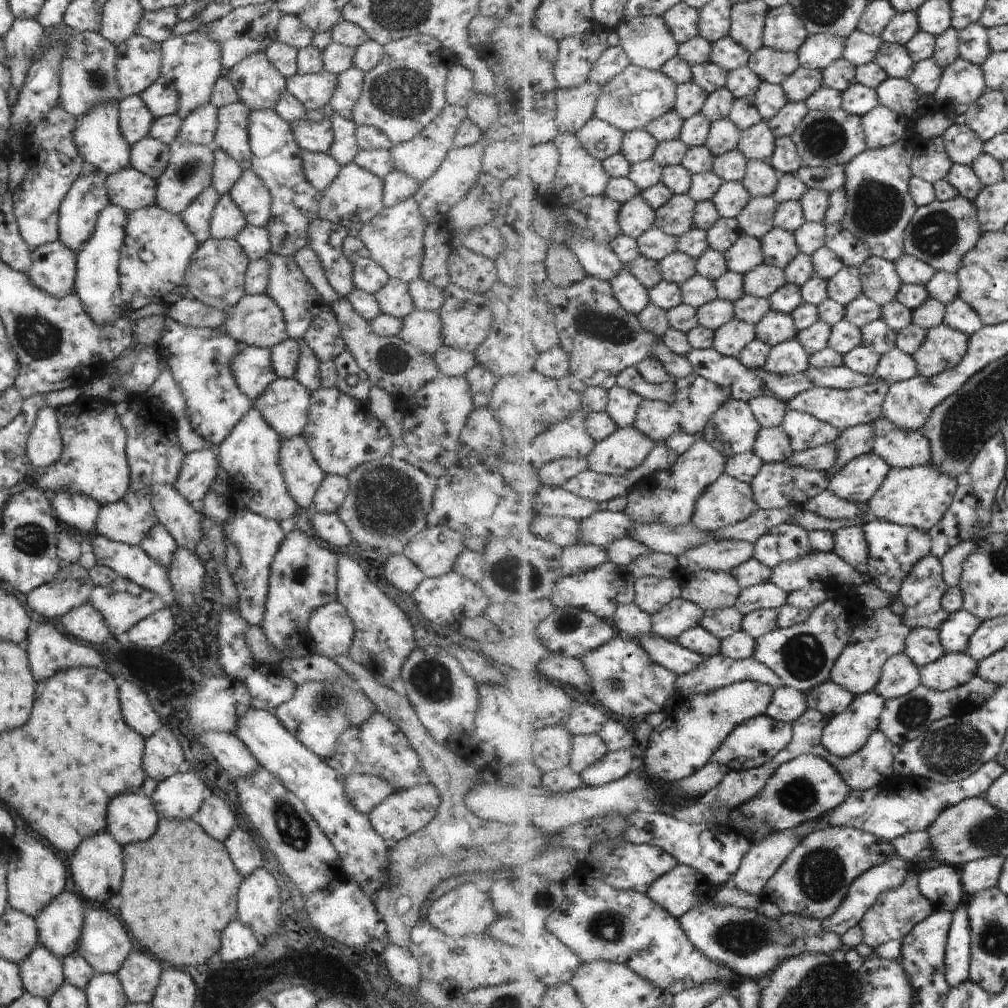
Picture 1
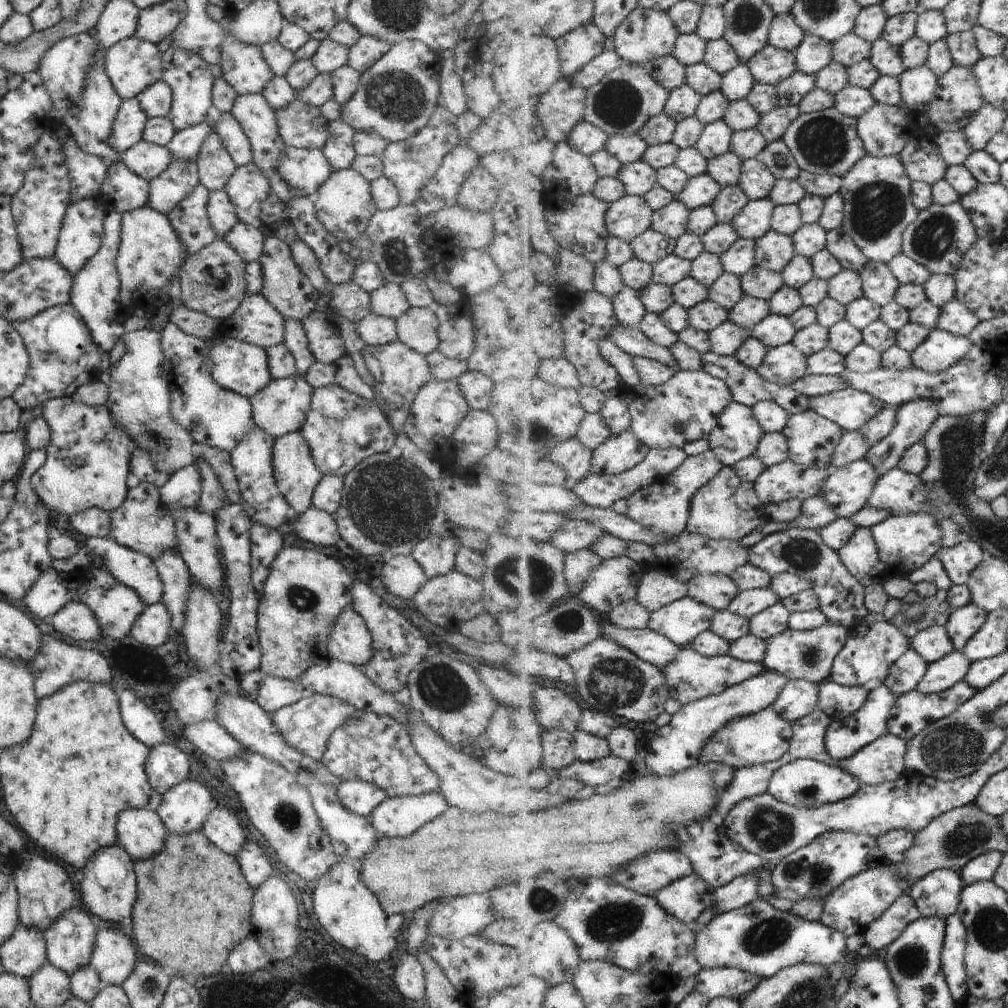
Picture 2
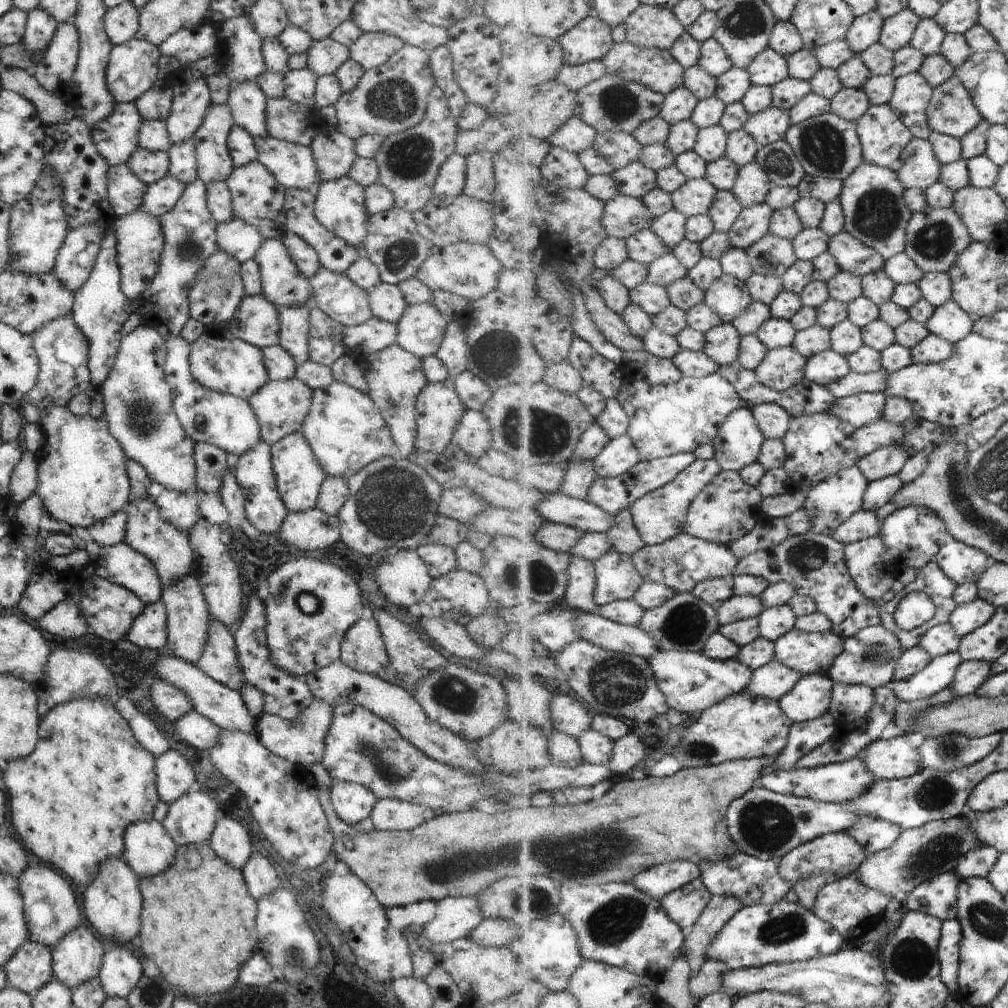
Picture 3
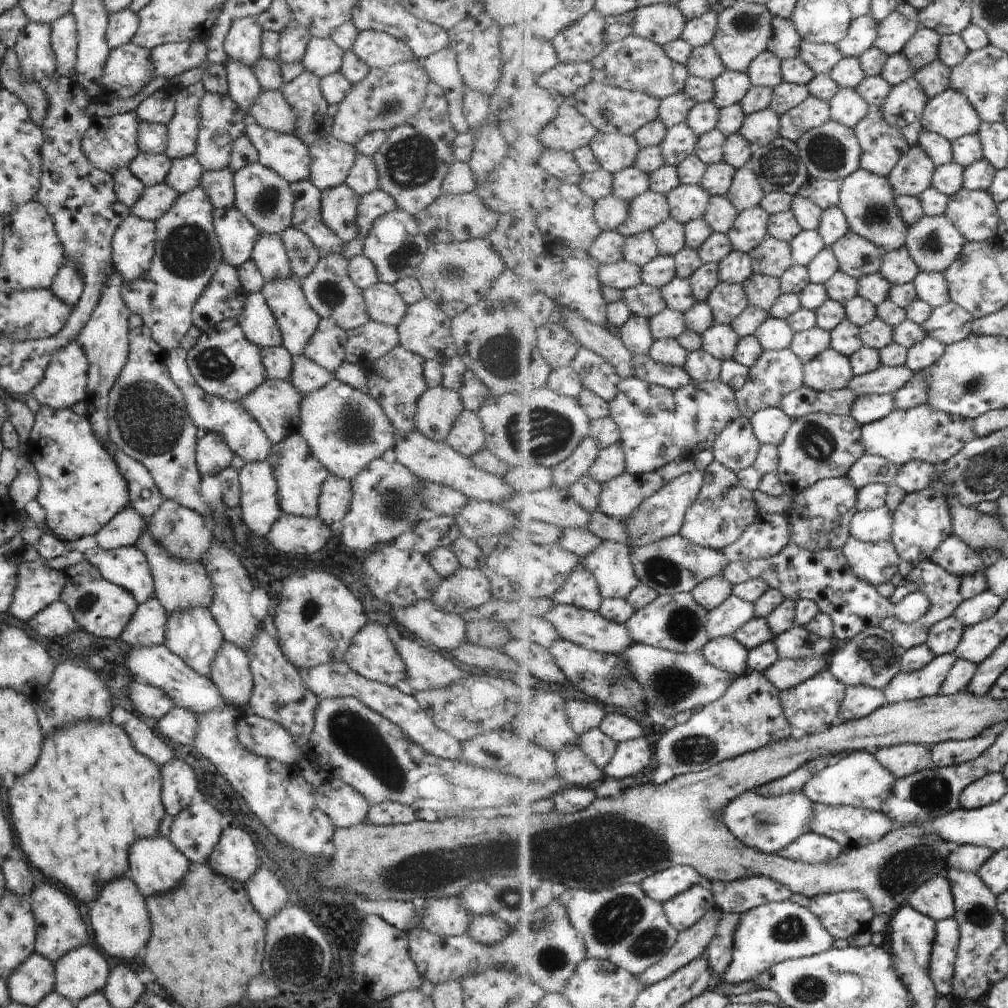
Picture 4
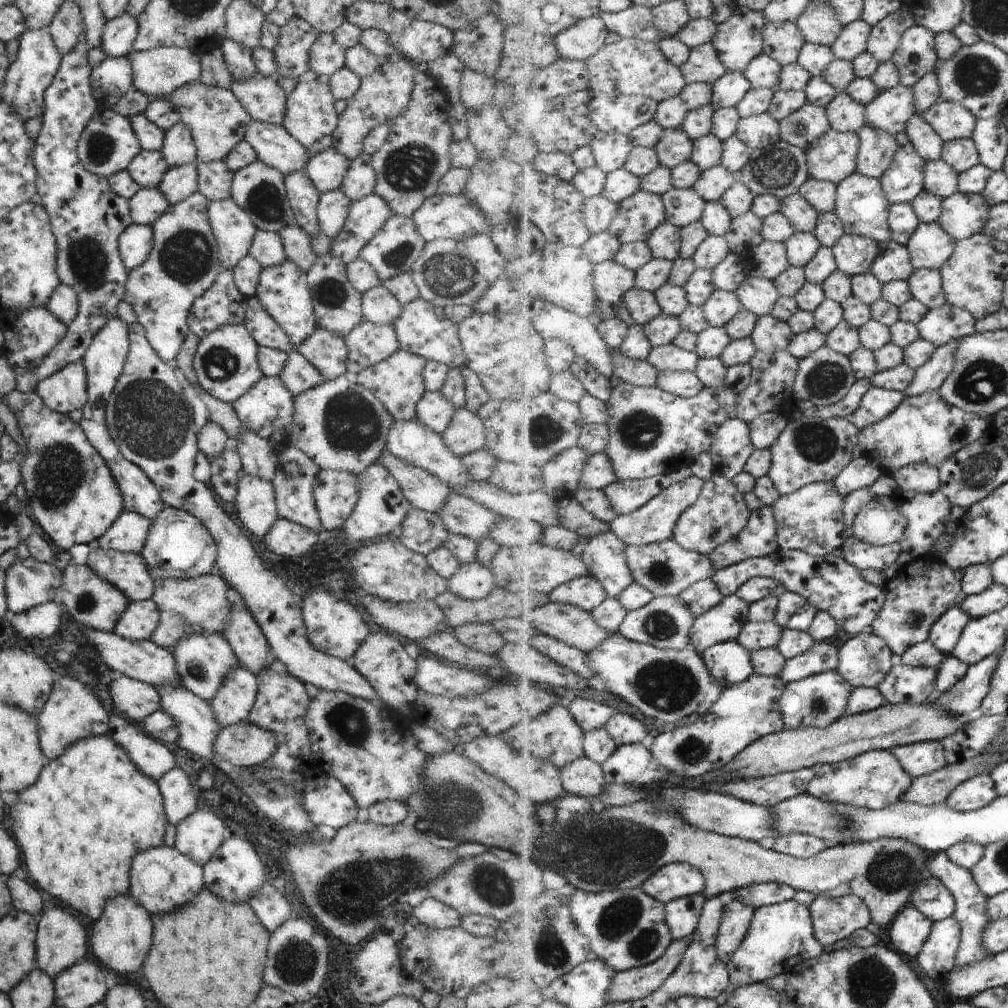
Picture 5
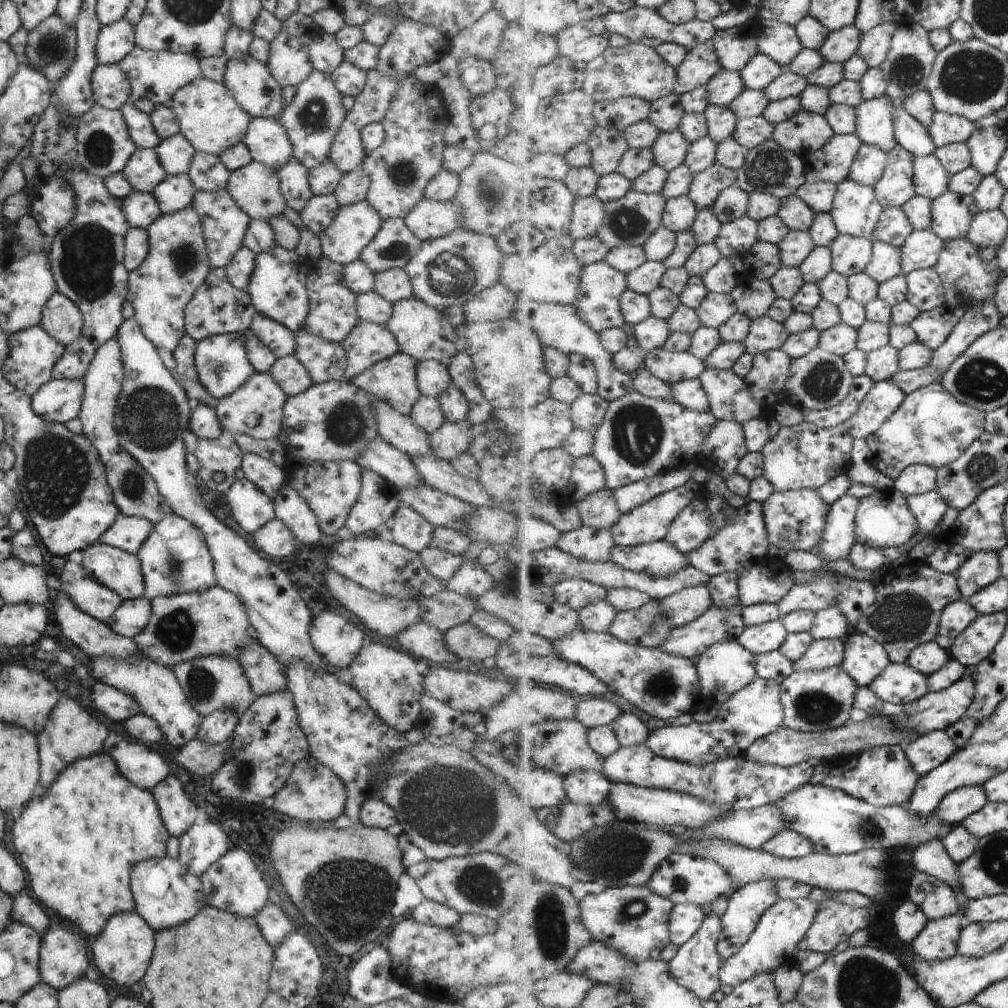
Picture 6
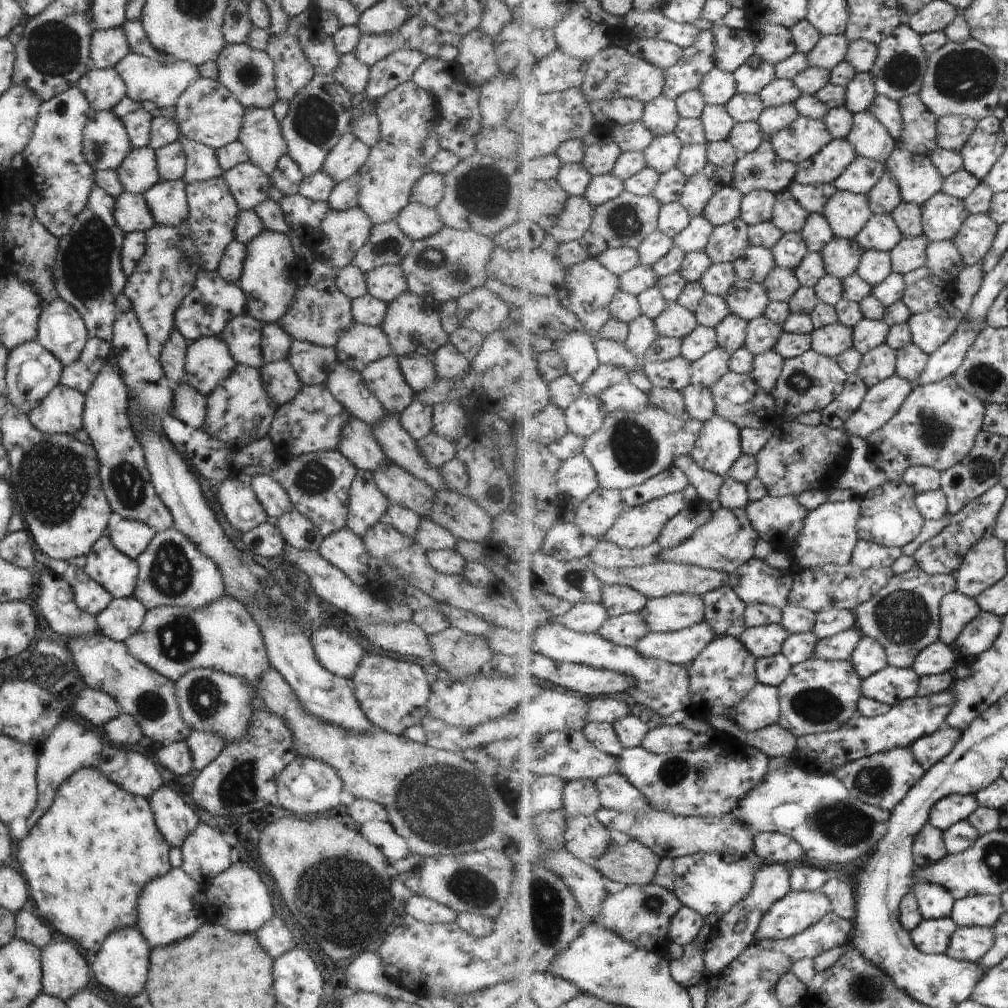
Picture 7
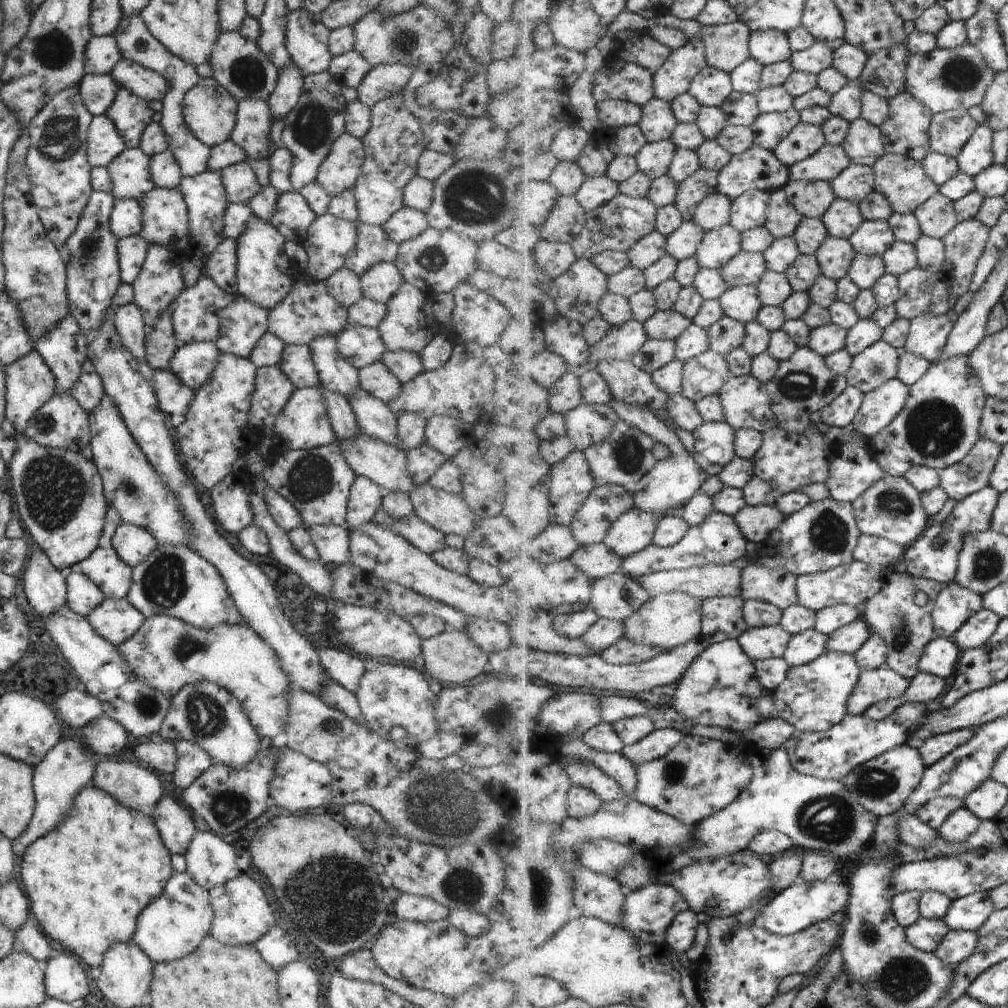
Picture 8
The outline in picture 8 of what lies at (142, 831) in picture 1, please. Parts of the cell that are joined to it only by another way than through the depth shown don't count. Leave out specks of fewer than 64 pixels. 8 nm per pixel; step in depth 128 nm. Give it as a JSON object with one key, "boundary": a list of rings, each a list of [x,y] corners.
{"boundary":[[[186,872],[174,873],[167,879],[163,892],[145,910],[141,910],[131,940],[151,962],[179,960],[193,952],[199,942],[203,942],[203,938],[209,934],[211,920],[208,891],[197,886]]]}

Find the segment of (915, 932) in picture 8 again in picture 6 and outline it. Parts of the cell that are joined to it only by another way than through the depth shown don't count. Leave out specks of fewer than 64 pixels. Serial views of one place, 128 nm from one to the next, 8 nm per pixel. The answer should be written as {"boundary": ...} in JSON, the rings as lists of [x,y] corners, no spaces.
{"boundary":[[[959,914],[930,921],[926,930],[923,930],[911,945],[911,950],[926,962],[954,958],[958,954],[960,937],[965,925]]]}

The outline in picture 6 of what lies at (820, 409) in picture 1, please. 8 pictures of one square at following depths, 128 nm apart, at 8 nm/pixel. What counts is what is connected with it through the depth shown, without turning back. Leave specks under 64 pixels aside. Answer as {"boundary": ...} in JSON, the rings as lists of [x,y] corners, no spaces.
{"boundary":[[[880,381],[873,386],[861,404],[859,411],[844,423],[852,436],[867,439],[881,429],[886,421],[904,404],[906,395],[896,383]]]}

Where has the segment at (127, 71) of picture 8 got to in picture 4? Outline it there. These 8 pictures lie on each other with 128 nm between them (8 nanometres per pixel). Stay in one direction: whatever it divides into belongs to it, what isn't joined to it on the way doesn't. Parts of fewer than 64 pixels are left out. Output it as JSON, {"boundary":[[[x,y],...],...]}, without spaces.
{"boundary":[[[190,39],[179,43],[164,43],[150,50],[153,64],[152,79],[155,76],[169,78],[190,68],[197,68],[206,56],[206,44],[200,39]]]}

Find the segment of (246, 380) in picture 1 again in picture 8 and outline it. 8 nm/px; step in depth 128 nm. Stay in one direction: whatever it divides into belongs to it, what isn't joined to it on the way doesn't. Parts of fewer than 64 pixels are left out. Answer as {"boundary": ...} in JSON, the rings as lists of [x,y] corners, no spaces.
{"boundary":[[[215,341],[179,344],[169,360],[168,371],[179,378],[181,384],[197,390],[205,380],[209,380],[218,351]]]}

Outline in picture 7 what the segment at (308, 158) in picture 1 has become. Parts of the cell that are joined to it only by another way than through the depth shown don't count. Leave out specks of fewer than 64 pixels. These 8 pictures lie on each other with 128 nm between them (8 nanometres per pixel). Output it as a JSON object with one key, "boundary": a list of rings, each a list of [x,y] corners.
{"boundary":[[[244,108],[237,140],[247,151],[249,162],[270,175],[273,166],[287,152],[279,123],[270,108]]]}

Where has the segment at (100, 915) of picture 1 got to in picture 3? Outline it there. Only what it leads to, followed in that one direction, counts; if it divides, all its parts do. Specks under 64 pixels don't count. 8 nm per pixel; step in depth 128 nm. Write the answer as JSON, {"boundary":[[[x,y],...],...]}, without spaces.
{"boundary":[[[115,944],[101,956],[96,978],[107,997],[126,999],[141,976],[141,966],[133,952],[123,944]]]}

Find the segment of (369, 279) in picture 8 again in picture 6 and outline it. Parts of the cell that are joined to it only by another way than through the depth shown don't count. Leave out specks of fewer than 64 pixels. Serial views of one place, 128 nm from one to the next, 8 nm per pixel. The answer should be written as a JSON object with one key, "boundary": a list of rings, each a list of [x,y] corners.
{"boundary":[[[392,269],[374,274],[374,291],[392,306],[412,298],[409,280],[402,269]]]}

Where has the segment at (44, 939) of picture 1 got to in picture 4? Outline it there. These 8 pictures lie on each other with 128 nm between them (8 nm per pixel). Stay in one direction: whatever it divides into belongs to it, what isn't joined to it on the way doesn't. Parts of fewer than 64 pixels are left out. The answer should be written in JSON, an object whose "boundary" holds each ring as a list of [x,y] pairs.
{"boundary":[[[88,944],[69,950],[53,963],[53,991],[69,1001],[102,991],[109,970],[106,955]]]}

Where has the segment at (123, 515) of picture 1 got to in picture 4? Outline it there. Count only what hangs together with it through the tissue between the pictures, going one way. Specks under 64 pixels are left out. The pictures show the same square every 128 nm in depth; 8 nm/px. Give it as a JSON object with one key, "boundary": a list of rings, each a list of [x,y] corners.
{"boundary":[[[143,528],[133,546],[138,549],[147,560],[154,585],[154,599],[169,614],[177,610],[192,609],[193,607],[207,607],[212,598],[212,587],[199,561],[182,561],[169,555]]]}

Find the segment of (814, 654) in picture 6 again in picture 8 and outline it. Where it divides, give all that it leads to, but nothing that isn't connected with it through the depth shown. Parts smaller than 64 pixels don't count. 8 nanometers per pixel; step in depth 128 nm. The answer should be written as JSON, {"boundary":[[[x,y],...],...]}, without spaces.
{"boundary":[[[862,616],[829,637],[829,651],[856,653],[869,640],[871,630]]]}

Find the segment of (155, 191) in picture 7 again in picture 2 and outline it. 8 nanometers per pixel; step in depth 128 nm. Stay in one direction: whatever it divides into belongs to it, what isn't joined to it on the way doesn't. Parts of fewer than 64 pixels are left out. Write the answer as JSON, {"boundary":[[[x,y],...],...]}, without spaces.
{"boundary":[[[208,118],[194,126],[177,131],[164,147],[172,159],[179,161],[193,161],[199,153],[200,147],[207,139],[212,128],[208,125]]]}

